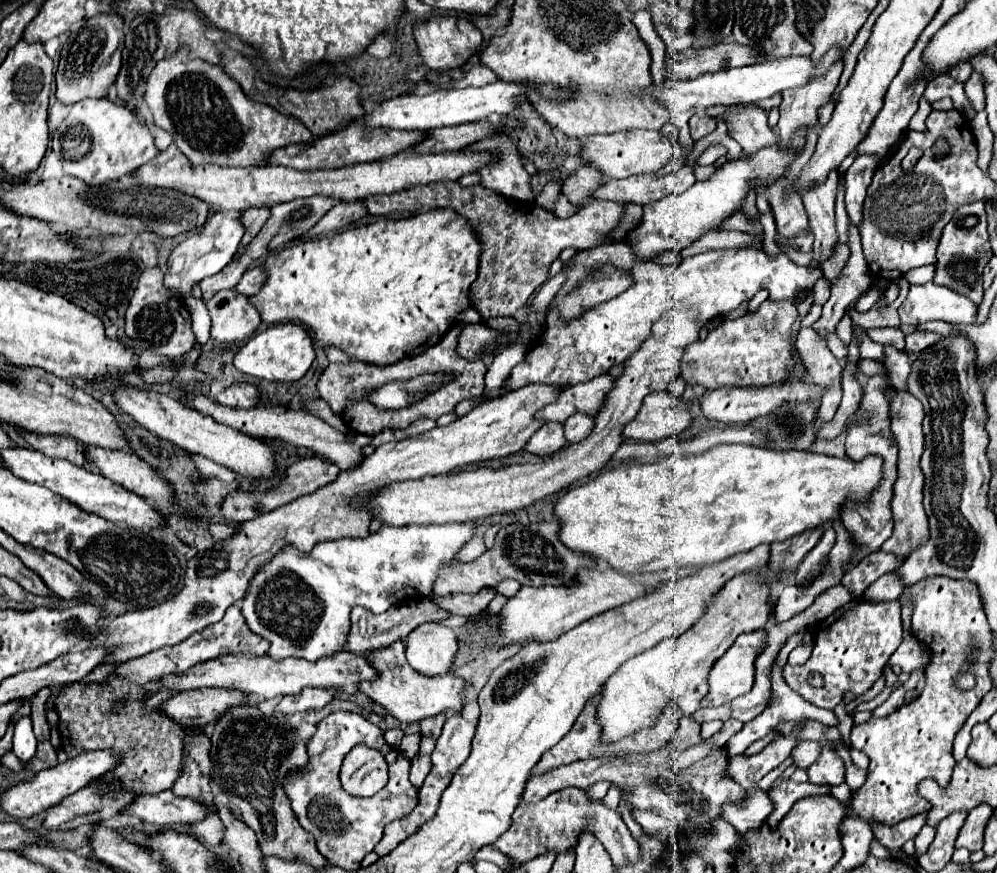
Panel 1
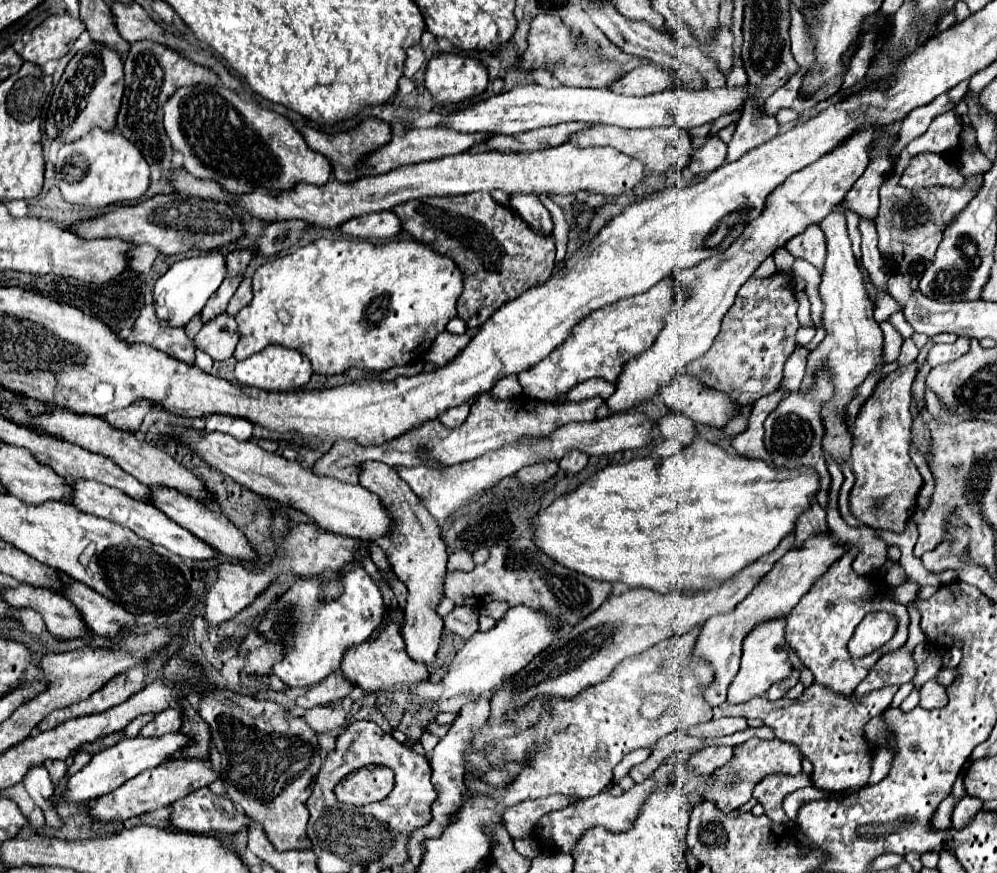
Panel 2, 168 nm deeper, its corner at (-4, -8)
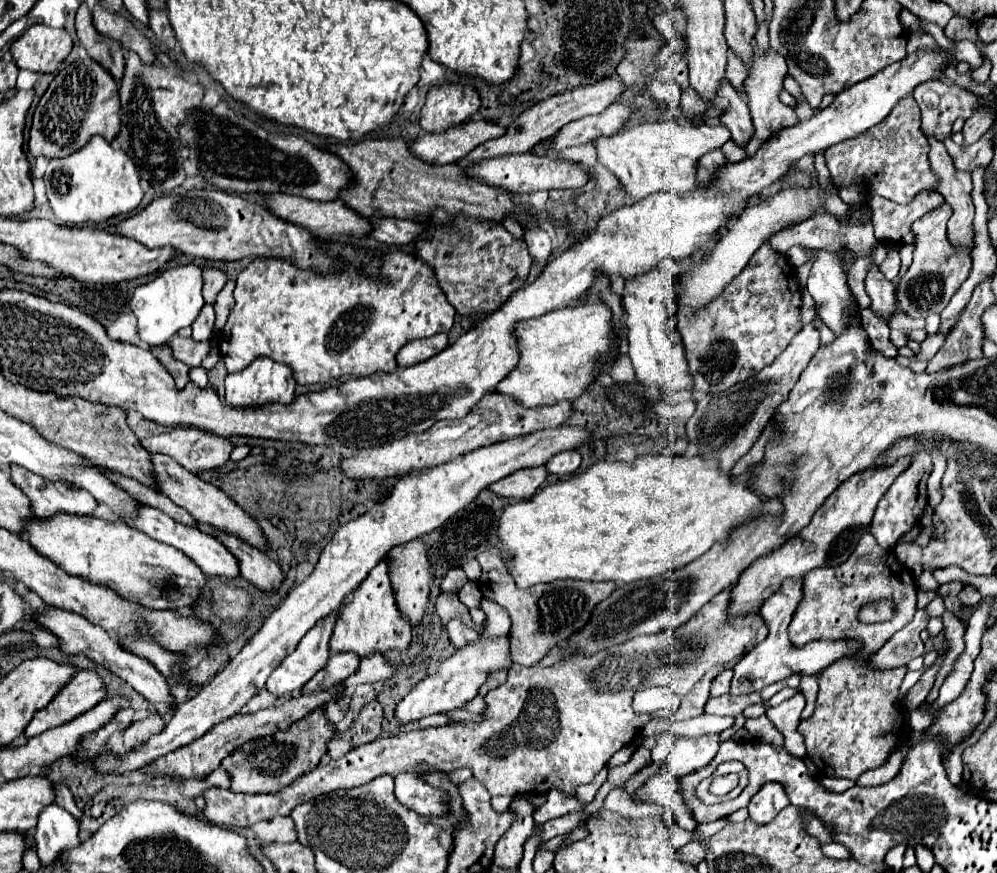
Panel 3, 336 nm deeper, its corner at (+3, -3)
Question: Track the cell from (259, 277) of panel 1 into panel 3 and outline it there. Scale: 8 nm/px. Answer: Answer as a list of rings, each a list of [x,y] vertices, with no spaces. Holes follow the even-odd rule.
[[[229,280],[229,282],[225,284],[225,288],[219,292],[217,300],[215,300],[215,306],[213,306],[213,308],[215,308],[215,314],[217,314],[217,320],[215,320],[215,332],[217,332],[217,334],[223,330],[225,320],[227,320],[227,316],[229,316],[233,304],[235,304],[233,288],[235,288],[235,282]]]

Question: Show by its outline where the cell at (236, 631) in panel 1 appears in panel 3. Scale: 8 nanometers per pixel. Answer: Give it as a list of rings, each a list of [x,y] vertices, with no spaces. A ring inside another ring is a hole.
[[[79,670],[77,674],[73,674],[73,680],[69,680],[69,684],[61,688],[61,692],[57,692],[57,698],[53,698],[53,702],[49,702],[33,716],[31,724],[27,724],[23,734],[27,738],[39,736],[53,726],[61,726],[75,716],[81,716],[103,698],[105,686],[99,674],[91,670]]]

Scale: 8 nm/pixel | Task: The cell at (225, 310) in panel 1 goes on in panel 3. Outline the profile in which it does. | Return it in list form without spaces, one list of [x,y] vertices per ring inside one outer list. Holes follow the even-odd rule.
[[[175,336],[173,340],[169,340],[169,348],[171,348],[171,354],[175,360],[181,360],[185,362],[189,368],[195,368],[203,362],[203,358],[209,354],[209,340],[207,342],[195,342],[193,338],[181,338],[181,336]]]

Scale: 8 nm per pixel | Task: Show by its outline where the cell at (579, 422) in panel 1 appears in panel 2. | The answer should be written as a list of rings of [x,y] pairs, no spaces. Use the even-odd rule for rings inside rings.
[[[572,449],[572,453],[566,453],[560,459],[560,469],[566,471],[566,473],[578,473],[586,467],[586,463],[588,463],[588,455],[584,451]]]

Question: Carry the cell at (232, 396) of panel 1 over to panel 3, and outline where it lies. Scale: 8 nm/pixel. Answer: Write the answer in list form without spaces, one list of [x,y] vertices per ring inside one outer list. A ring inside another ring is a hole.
[[[175,428],[175,430],[165,432],[165,434],[143,438],[141,446],[151,454],[167,454],[167,456],[171,456],[175,462],[179,462],[183,468],[187,468],[193,474],[199,474],[203,470],[213,470],[213,468],[219,468],[221,464],[227,464],[229,454],[233,450],[229,438],[215,436],[215,434],[197,430],[197,428]]]

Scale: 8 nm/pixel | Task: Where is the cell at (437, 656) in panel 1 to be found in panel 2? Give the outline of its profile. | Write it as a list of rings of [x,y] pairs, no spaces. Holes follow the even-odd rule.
[[[366,461],[360,469],[358,479],[360,479],[362,487],[366,487],[368,491],[376,493],[382,499],[382,503],[388,507],[388,511],[394,517],[392,533],[388,535],[390,545],[386,549],[386,557],[388,557],[388,563],[392,565],[392,571],[396,573],[396,577],[410,591],[408,605],[404,609],[406,625],[404,625],[402,637],[406,641],[408,655],[414,661],[430,665],[430,663],[434,663],[436,653],[440,649],[440,641],[442,641],[444,625],[442,625],[442,617],[436,615],[434,607],[442,599],[440,587],[442,587],[442,577],[446,573],[446,559],[448,559],[444,539],[440,537],[438,521],[428,513],[428,509],[424,509],[424,505],[416,497],[416,493],[412,493],[412,489],[408,489],[408,483],[404,479],[400,479],[400,475],[392,467],[378,463],[378,461]]]

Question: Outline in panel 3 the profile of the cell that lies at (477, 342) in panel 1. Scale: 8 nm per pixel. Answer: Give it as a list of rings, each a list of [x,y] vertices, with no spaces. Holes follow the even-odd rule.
[[[435,334],[431,338],[421,338],[415,342],[409,342],[401,348],[401,352],[397,354],[397,366],[405,368],[405,366],[413,366],[419,362],[425,362],[427,358],[435,356],[437,352],[447,348],[447,334]]]

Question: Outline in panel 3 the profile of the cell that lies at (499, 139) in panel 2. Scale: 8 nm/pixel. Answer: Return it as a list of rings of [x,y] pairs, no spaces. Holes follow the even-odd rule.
[[[611,104],[601,114],[573,120],[551,138],[551,150],[561,152],[567,146],[579,146],[579,144],[593,142],[601,136],[613,136],[625,126],[631,114],[633,114],[633,108],[625,104]]]

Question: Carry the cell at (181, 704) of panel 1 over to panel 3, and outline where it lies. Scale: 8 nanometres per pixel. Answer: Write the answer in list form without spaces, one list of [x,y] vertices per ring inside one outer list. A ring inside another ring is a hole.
[[[157,712],[131,724],[125,730],[125,750],[135,750],[135,748],[143,746],[145,740],[149,740],[149,736],[153,736],[155,732],[161,732],[163,728],[165,728],[165,722],[161,720],[161,716]]]

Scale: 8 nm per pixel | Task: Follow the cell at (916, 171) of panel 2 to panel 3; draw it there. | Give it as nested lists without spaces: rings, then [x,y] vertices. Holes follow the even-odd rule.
[[[909,94],[901,104],[897,104],[897,108],[889,112],[883,122],[869,128],[869,132],[829,148],[825,152],[825,160],[837,188],[863,184],[865,192],[879,194],[897,204],[909,204],[915,194],[921,190],[931,190],[937,180],[929,168],[927,154],[929,142],[921,130],[921,112]]]

